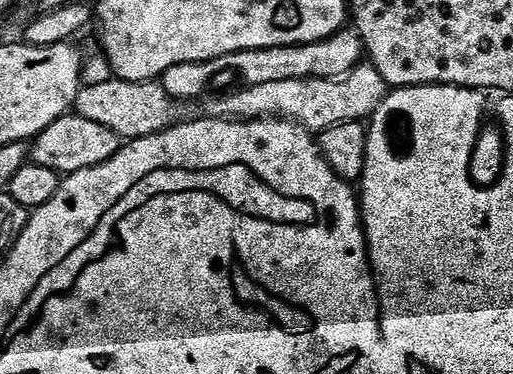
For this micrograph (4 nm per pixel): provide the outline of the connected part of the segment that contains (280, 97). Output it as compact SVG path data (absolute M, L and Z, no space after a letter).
M360 63L359 67L352 70L348 76L342 80L290 80L289 82L265 82L265 86L240 87L232 91L224 100L208 99L203 112L195 108L191 113L187 113L186 107L180 106L172 96L163 88L162 83L142 80L141 82L129 82L118 78L103 80L100 84L84 83L79 89L77 98L73 105L74 111L78 115L89 118L93 122L98 122L100 126L109 126L124 141L136 140L142 136L152 136L158 132L164 132L166 128L173 128L176 124L186 121L188 116L193 120L202 120L204 117L209 120L225 120L234 118L237 120L258 120L260 118L278 118L281 120L294 120L295 123L303 125L312 133L318 134L329 126L337 126L341 122L350 120L366 121L379 108L385 97L387 97L389 86L381 78L381 74L376 68L372 68L370 63Z

